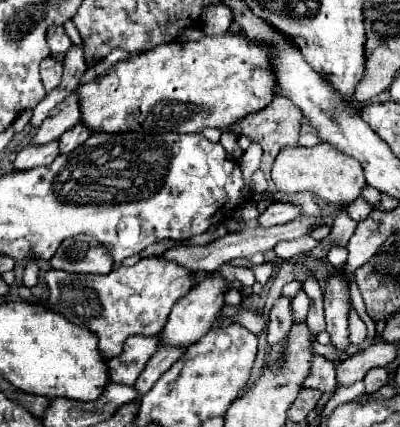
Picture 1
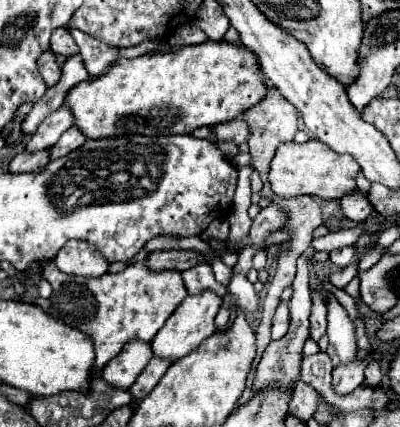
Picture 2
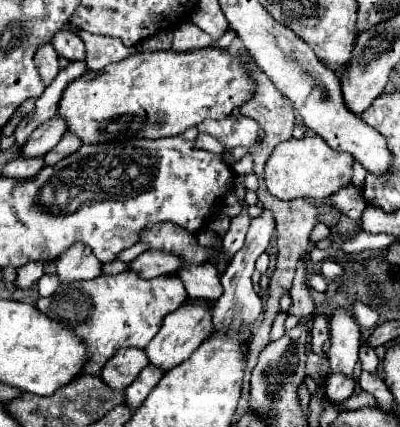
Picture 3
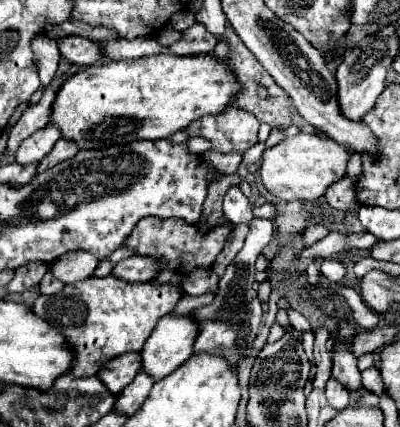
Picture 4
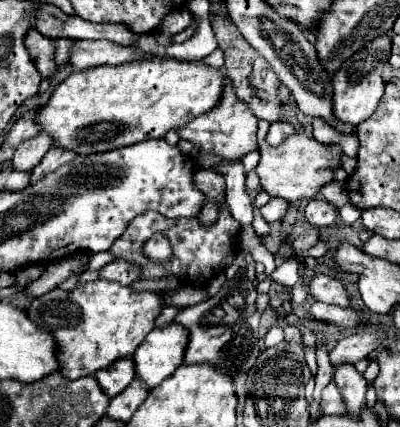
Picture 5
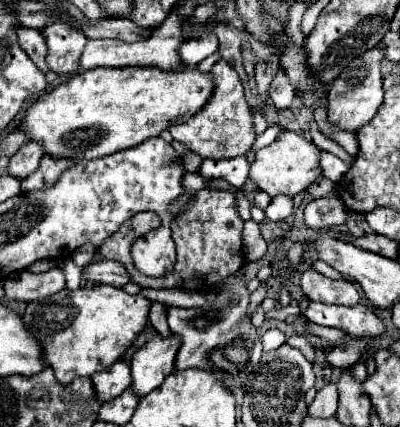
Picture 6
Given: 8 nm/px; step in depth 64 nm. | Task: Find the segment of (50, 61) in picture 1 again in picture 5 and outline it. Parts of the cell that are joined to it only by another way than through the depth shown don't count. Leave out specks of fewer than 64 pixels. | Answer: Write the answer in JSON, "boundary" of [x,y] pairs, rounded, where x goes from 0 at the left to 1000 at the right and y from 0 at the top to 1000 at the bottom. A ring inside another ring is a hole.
{"boundary":[[[85,66],[65,75],[60,84],[60,108],[65,117],[75,122],[75,136],[85,141],[95,169],[110,178],[110,183],[125,183],[135,169],[140,169],[140,150],[130,141],[135,131],[135,112],[130,112],[130,94],[105,84],[100,75],[90,75]]]}

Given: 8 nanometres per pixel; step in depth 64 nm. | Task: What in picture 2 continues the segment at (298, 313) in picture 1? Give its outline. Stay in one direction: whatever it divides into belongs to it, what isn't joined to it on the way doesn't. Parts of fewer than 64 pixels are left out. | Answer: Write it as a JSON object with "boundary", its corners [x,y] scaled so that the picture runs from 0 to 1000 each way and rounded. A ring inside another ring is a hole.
{"boundary":[[[770,581],[750,609],[745,609],[745,637],[740,637],[740,651],[735,651],[735,665],[730,665],[730,698],[720,707],[720,721],[725,721],[725,768],[715,778],[710,792],[690,796],[690,801],[675,801],[670,815],[660,820],[655,829],[655,843],[650,852],[640,857],[640,871],[635,871],[635,918],[655,918],[655,909],[665,904],[695,904],[695,909],[710,909],[715,918],[730,909],[730,899],[750,885],[750,852],[755,852],[755,810],[760,801],[770,796],[770,782],[775,782],[775,726],[780,726],[780,679],[775,679],[775,665],[770,665],[770,616],[773,611],[803,611],[820,609],[820,590],[790,588],[785,581]]]}

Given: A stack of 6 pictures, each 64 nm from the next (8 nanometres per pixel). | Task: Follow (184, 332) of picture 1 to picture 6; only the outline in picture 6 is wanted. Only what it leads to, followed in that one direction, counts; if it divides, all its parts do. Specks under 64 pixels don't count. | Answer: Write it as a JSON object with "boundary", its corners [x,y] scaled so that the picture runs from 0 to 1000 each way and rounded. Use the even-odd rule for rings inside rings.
{"boundary":[[[440,792],[375,796],[365,815],[350,815],[325,848],[330,871],[330,918],[355,932],[385,909],[395,909],[420,876],[430,876],[430,843],[440,838]]]}

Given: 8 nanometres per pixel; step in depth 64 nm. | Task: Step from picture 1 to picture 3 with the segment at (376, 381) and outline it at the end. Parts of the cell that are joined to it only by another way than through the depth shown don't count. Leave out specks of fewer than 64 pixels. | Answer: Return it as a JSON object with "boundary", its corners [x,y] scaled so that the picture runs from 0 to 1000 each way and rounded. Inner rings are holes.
{"boundary":[[[915,810],[900,815],[900,857],[915,871],[930,871],[930,876],[945,871],[945,834],[930,815],[915,815]]]}

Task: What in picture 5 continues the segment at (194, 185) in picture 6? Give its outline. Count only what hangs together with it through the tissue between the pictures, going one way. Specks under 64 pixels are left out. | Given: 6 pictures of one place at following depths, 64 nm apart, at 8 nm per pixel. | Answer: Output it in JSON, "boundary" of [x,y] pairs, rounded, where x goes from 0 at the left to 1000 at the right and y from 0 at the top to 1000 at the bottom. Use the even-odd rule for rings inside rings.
{"boundary":[[[520,393],[520,398],[490,398],[480,417],[485,417],[485,431],[510,454],[520,454],[520,468],[545,468],[550,473],[550,464],[560,459],[560,440],[565,440],[560,417],[550,407],[540,407],[535,398]]]}

